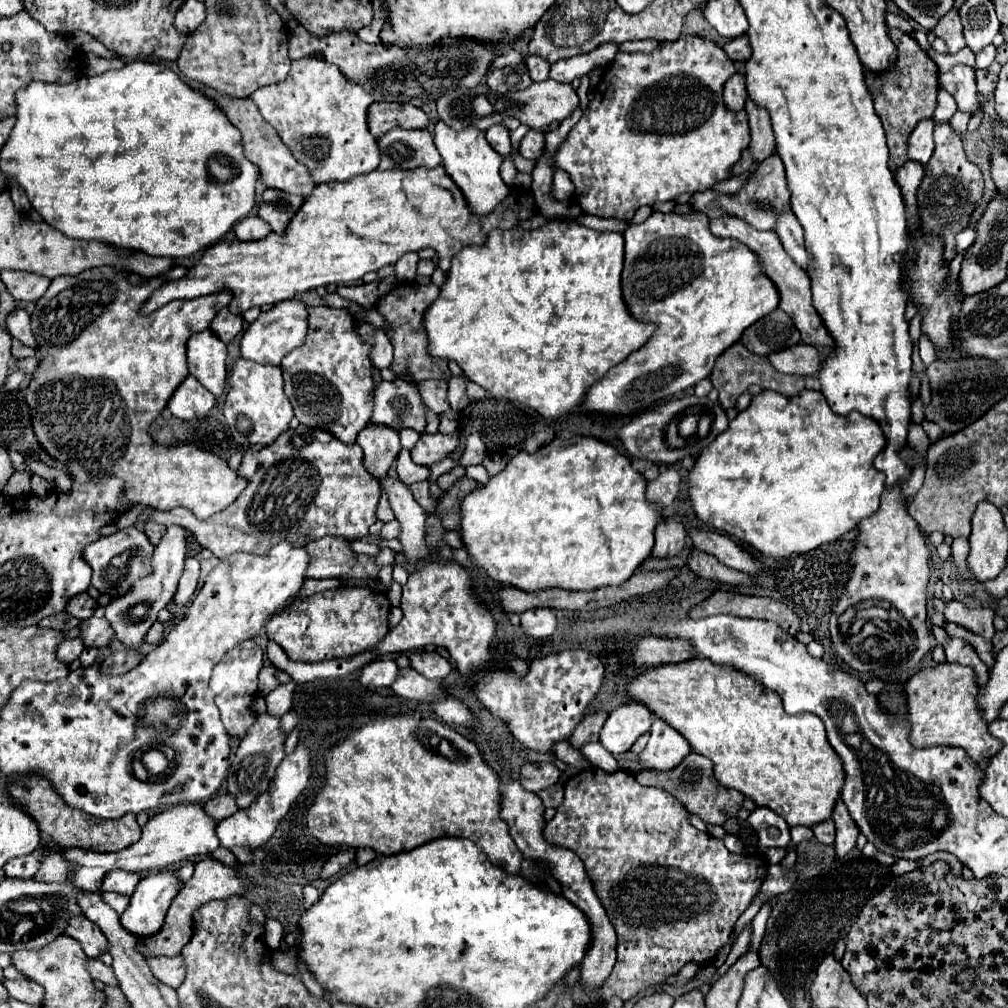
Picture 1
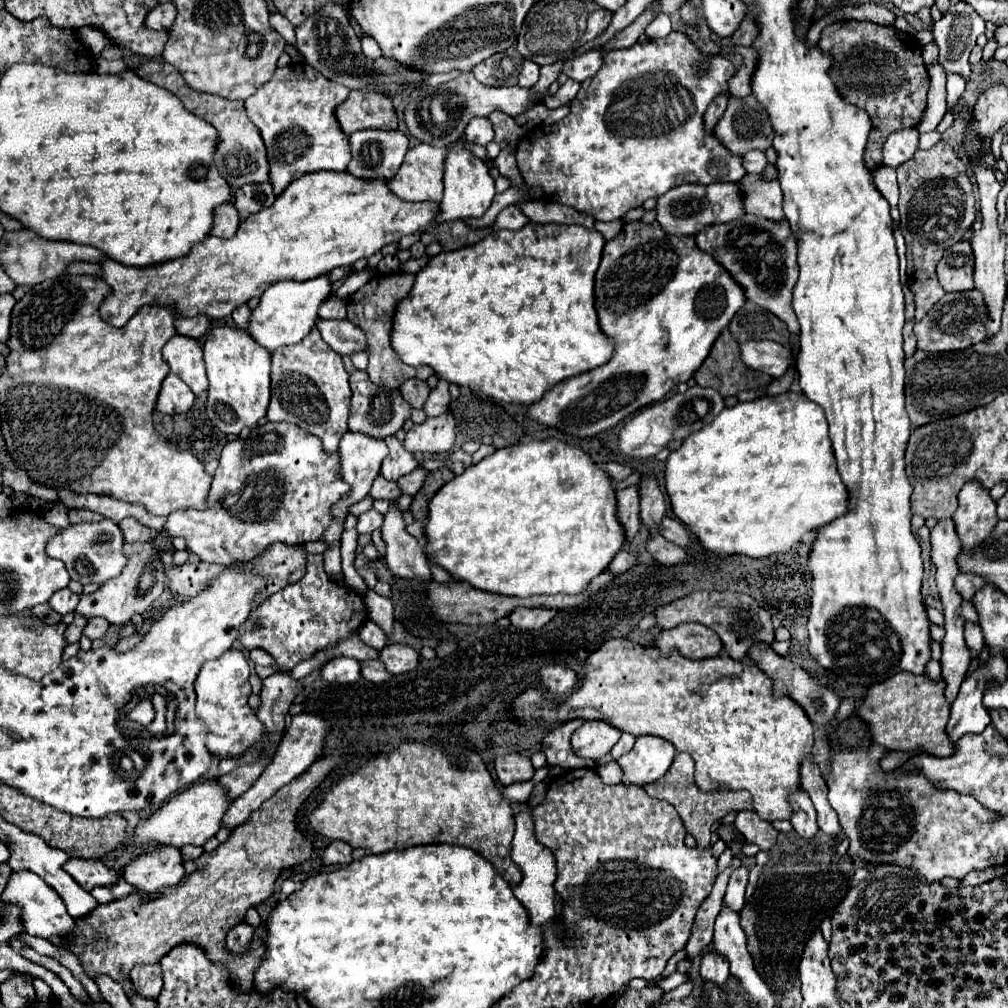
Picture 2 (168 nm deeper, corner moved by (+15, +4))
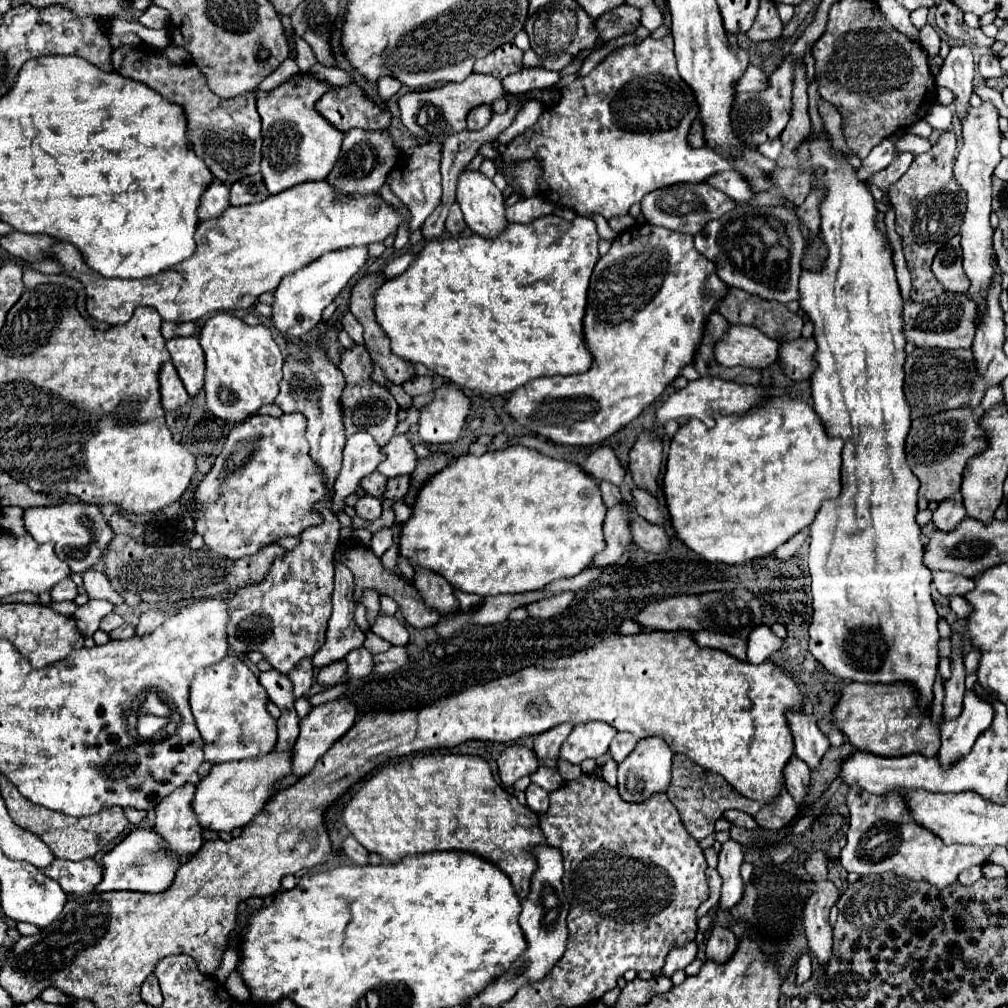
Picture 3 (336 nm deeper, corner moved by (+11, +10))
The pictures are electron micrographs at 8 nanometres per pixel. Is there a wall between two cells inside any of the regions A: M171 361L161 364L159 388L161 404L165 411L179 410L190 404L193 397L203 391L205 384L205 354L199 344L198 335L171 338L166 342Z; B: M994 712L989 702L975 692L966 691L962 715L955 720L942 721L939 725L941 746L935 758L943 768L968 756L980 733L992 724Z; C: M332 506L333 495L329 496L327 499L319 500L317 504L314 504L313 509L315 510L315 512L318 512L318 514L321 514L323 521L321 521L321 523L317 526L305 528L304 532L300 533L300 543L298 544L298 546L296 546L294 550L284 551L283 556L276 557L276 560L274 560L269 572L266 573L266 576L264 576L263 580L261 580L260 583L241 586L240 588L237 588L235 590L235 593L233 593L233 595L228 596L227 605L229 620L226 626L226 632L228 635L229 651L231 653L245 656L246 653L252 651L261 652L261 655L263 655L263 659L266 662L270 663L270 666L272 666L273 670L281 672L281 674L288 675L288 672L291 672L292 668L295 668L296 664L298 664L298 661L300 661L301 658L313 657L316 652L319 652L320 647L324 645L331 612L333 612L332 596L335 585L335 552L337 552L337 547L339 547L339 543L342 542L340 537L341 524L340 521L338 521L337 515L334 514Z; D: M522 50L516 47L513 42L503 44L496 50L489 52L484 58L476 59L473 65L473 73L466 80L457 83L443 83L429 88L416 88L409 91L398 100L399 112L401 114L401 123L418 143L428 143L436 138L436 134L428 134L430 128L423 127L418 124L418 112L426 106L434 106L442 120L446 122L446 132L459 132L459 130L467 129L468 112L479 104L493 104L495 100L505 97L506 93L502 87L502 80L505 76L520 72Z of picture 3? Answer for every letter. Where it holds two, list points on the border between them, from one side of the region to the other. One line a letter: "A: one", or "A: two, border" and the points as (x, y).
A: two, border (171, 361), (185, 391), (192, 397)
B: one
C: one
D: two, border (473, 73), (493, 75), (501, 81)

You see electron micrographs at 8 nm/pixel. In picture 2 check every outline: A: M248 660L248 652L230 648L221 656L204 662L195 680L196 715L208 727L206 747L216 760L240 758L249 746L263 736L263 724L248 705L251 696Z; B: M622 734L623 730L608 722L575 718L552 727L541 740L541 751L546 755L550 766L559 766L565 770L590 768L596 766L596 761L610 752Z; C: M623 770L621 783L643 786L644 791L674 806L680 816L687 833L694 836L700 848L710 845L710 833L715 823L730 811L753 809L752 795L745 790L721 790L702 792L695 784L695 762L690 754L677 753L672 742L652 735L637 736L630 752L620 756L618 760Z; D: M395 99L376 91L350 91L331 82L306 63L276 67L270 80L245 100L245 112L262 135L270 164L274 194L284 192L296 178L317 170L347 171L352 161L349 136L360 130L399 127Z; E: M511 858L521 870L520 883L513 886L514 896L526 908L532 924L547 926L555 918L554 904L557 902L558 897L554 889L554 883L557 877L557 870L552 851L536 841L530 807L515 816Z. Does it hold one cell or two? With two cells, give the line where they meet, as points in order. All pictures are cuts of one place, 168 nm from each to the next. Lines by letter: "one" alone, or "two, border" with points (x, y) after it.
A: one
B: two, border (585, 720), (571, 734), (570, 747), (580, 757), (590, 758), (595, 762)
C: two, border (676, 752), (665, 772), (656, 780), (650, 781), (643, 786)
D: two, border (351, 91), (335, 109), (336, 121), (348, 136)
E: one

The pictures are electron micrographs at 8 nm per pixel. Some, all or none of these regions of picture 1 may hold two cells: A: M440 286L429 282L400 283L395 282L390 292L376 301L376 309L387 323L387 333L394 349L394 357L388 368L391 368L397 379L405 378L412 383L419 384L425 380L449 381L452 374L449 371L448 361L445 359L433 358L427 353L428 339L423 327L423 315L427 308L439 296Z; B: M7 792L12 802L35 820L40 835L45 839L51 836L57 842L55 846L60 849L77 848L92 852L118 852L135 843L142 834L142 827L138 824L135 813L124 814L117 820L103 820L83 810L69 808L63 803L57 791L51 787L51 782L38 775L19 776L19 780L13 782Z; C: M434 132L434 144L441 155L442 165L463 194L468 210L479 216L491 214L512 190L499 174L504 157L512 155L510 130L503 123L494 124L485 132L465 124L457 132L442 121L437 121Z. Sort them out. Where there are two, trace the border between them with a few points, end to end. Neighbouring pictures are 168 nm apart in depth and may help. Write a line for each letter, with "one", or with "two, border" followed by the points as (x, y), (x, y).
A: one
B: one
C: two, border (485, 132), (486, 141), (504, 156)

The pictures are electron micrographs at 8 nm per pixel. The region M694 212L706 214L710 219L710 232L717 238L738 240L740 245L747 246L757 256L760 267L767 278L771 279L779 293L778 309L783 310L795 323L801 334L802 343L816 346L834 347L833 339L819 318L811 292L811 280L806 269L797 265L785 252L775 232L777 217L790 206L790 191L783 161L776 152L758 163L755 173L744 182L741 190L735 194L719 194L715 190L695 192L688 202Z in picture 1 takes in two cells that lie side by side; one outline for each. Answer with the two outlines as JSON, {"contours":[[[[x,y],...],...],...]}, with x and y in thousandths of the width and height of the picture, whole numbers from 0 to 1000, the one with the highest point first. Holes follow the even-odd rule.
{"contours":[[[[770,151],[752,162],[749,172],[738,181],[735,188],[729,192],[713,192],[709,188],[689,190],[683,200],[688,210],[700,212],[704,219],[721,212],[734,216],[750,228],[768,228],[771,215],[784,204],[784,189],[782,188],[781,175],[777,160]]],[[[718,212],[714,216],[708,216],[704,219],[704,230],[711,236],[725,236],[732,238],[734,243],[741,244],[751,254],[754,265],[761,276],[765,277],[771,290],[773,291],[772,307],[777,308],[785,314],[789,320],[789,325],[795,331],[796,340],[810,343],[827,344],[826,336],[820,330],[820,327],[813,315],[809,305],[807,305],[807,296],[805,290],[805,278],[800,267],[791,263],[785,254],[779,250],[777,243],[769,228],[754,229],[741,222],[738,218],[731,215]]]]}

